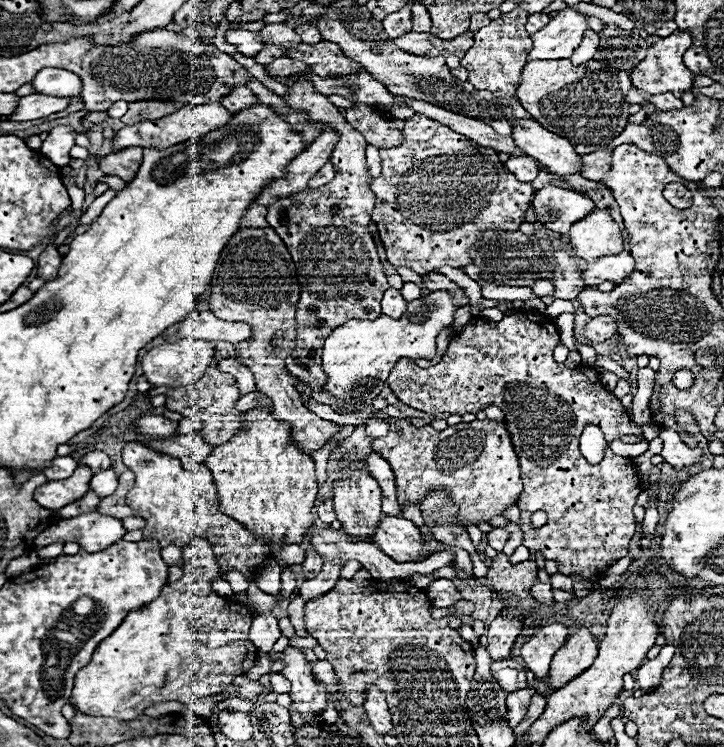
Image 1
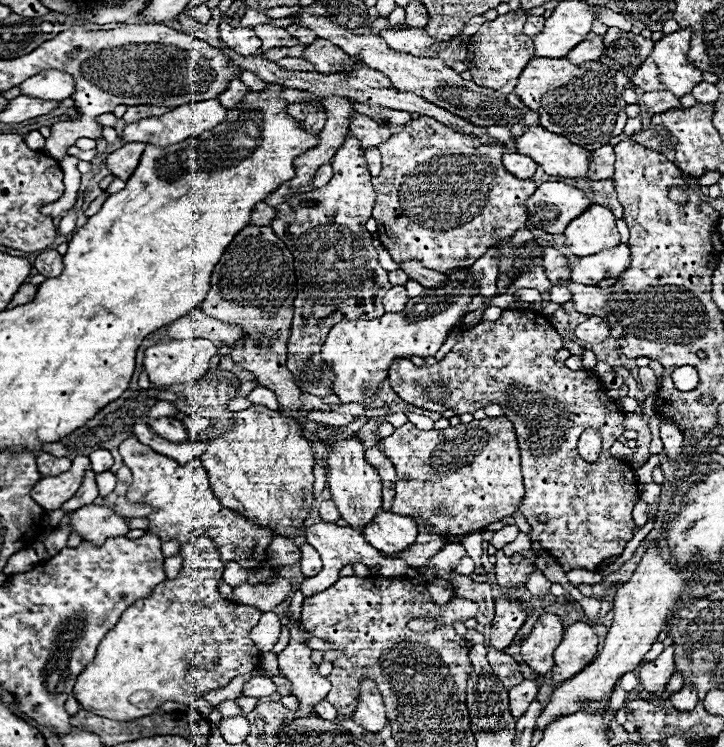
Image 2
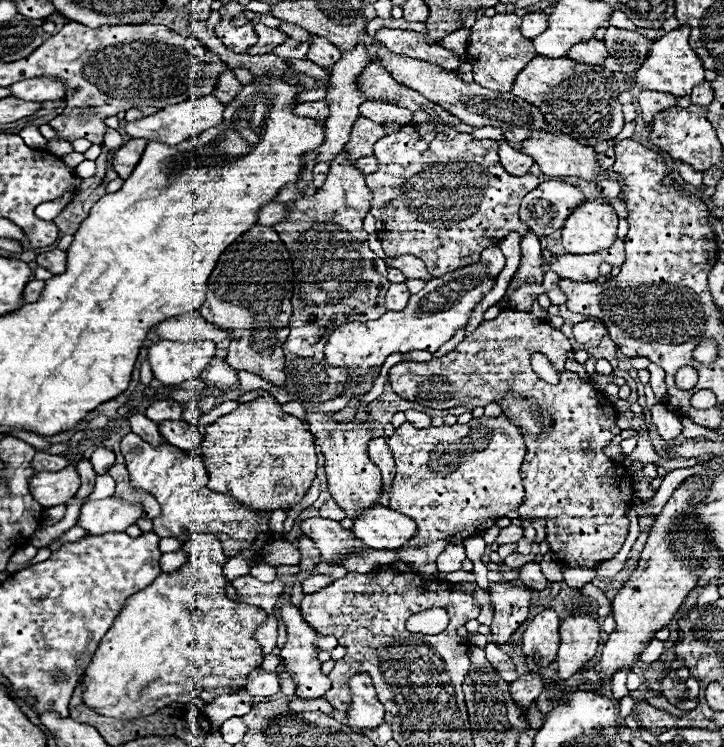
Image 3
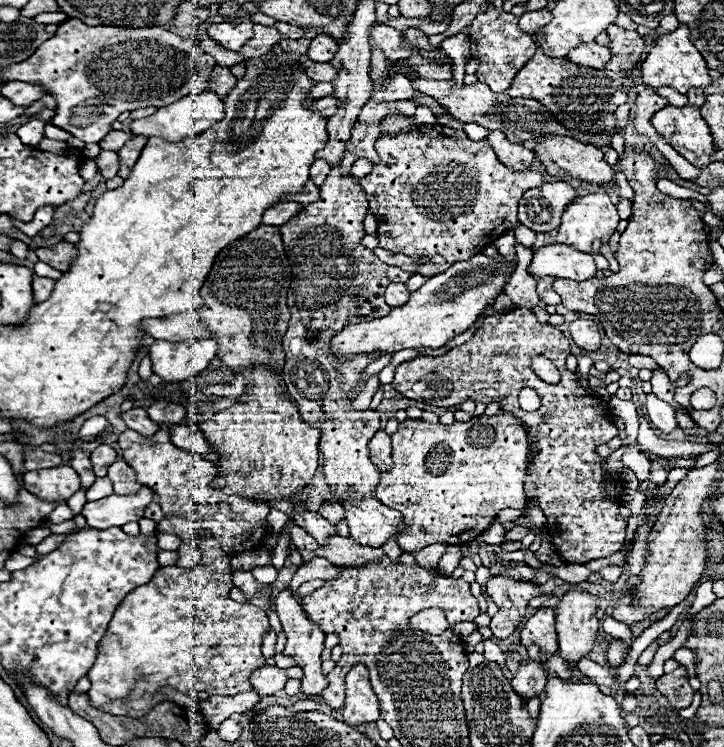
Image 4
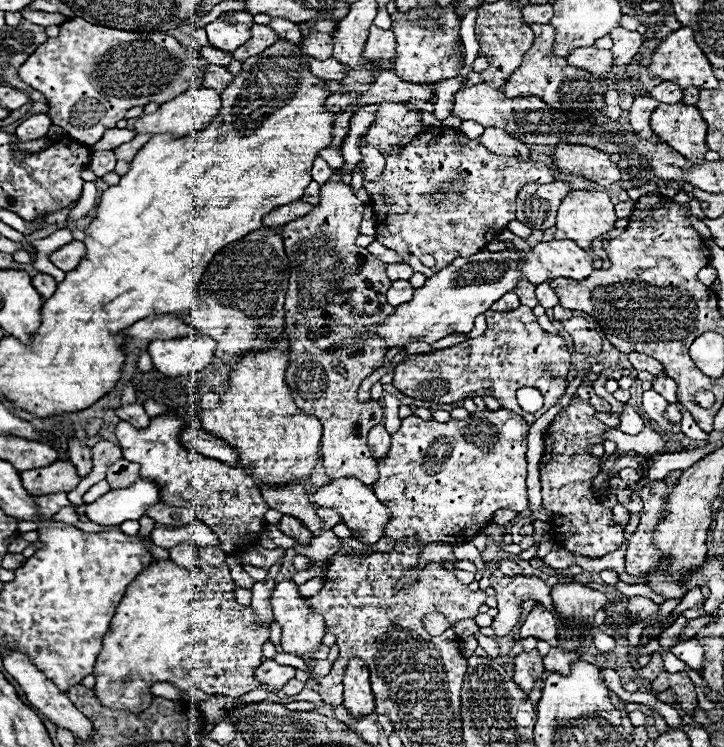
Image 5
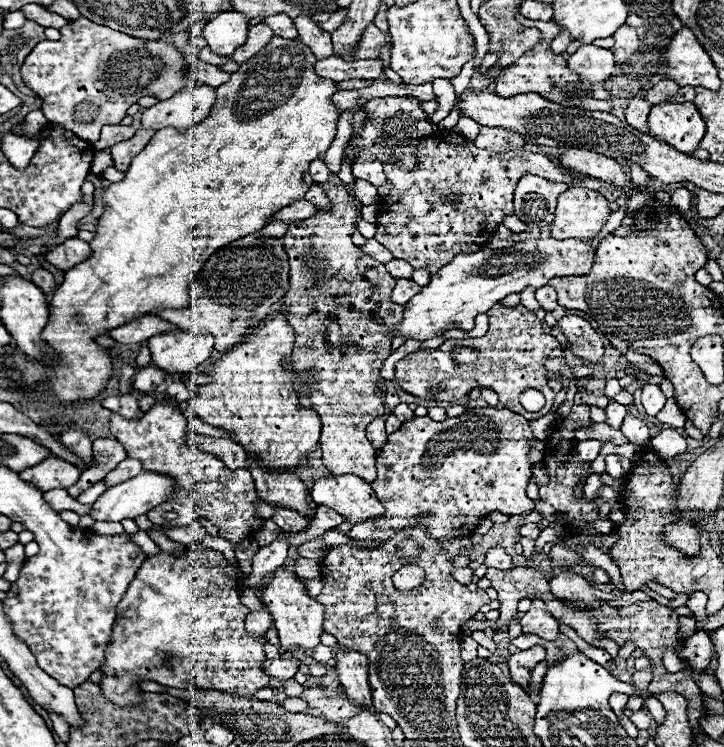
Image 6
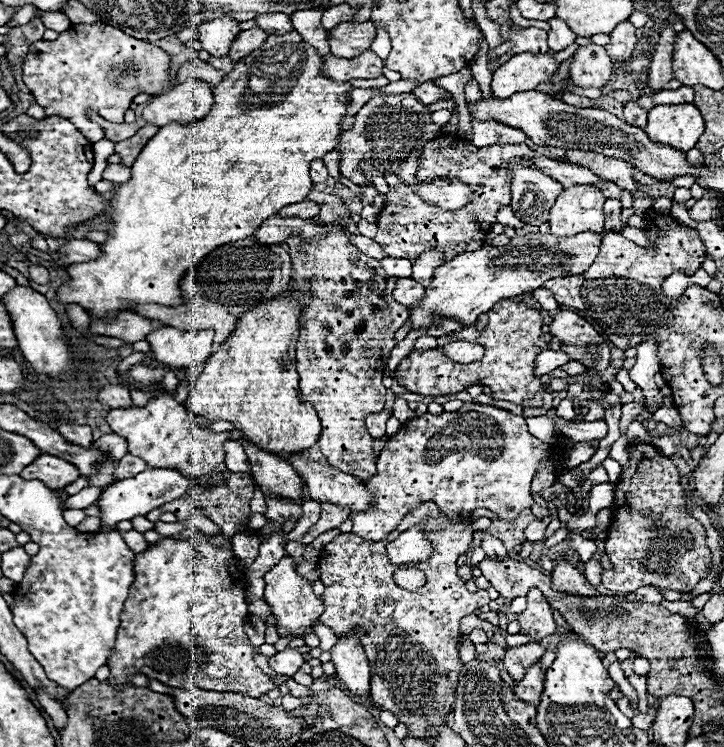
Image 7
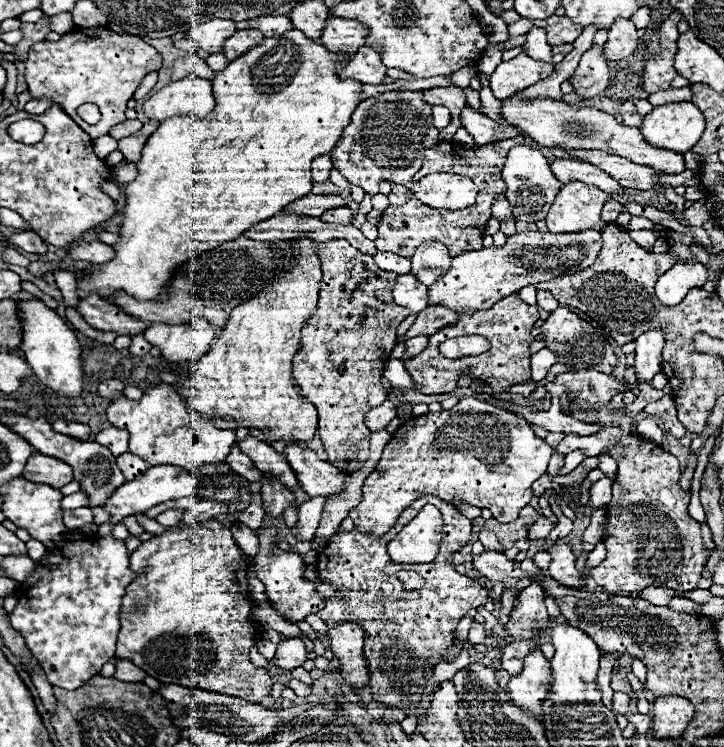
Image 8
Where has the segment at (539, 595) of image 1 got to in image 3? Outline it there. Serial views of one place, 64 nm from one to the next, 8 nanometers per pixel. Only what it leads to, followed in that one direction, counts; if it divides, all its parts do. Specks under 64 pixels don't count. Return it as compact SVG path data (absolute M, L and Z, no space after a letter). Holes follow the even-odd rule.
M534 562L524 564L520 568L520 580L522 580L522 584L526 588L532 588L534 592L540 592L540 590L544 590L548 586L548 580L540 572L540 564L534 564Z

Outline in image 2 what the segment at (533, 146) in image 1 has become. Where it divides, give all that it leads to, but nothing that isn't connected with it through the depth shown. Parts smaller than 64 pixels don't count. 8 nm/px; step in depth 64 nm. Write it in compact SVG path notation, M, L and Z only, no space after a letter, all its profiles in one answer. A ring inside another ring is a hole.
M526 126L524 134L516 138L514 144L520 154L530 154L550 176L586 178L588 174L590 152L542 126Z

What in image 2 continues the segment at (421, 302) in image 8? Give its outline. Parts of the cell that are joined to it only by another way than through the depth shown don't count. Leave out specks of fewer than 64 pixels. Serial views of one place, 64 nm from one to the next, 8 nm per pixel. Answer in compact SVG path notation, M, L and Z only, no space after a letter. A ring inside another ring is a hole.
M392 286L392 288L386 292L384 300L382 300L384 310L386 310L386 312L392 312L392 314L402 312L404 306L406 306L406 302L408 302L408 296L406 296L404 286Z

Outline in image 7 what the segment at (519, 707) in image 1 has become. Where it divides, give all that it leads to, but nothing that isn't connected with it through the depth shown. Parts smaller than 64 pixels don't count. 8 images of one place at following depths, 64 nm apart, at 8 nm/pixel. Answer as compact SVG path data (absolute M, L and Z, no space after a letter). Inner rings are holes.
M524 644L518 648L508 648L504 654L504 660L502 660L504 668L518 682L524 678L526 670L544 656L544 650L546 648L540 644Z

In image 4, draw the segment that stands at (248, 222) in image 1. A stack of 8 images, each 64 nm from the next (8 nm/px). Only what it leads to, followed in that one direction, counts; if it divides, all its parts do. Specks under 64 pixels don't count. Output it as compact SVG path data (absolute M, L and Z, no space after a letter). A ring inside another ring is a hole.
M278 202L278 204L270 206L264 212L262 224L266 224L266 226L282 226L282 222L288 222L294 214L298 214L300 208L302 208L302 204L296 204L296 202Z

